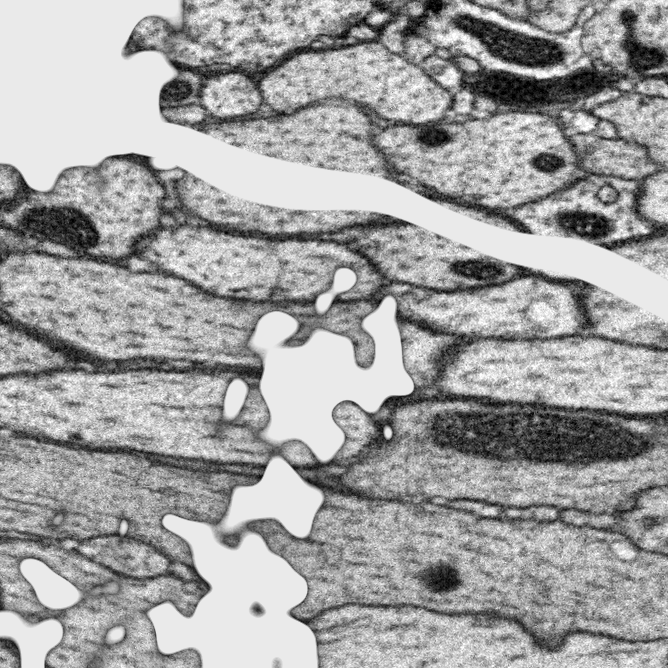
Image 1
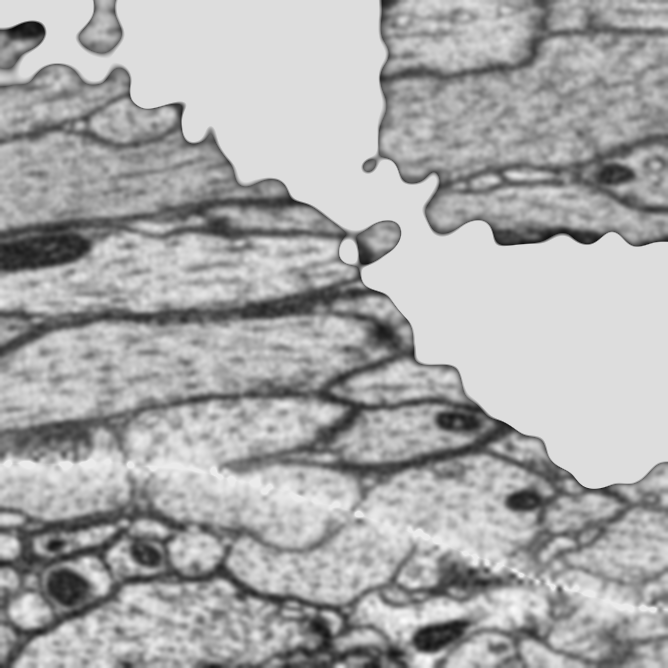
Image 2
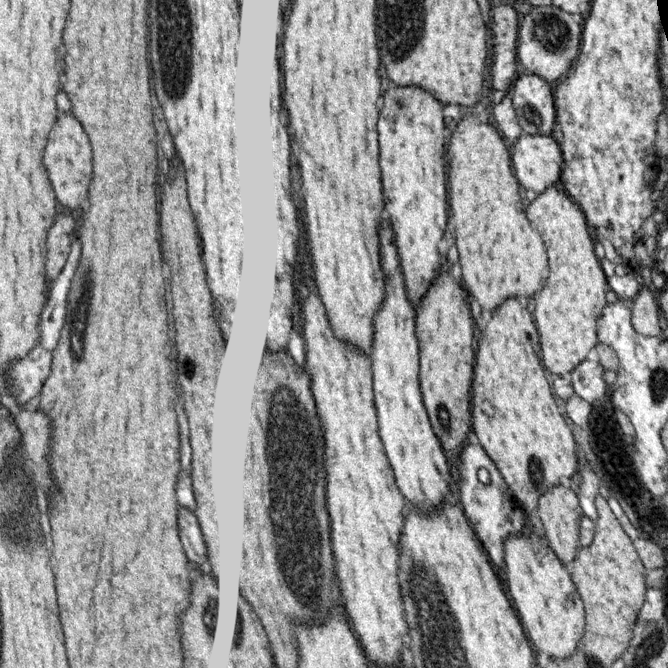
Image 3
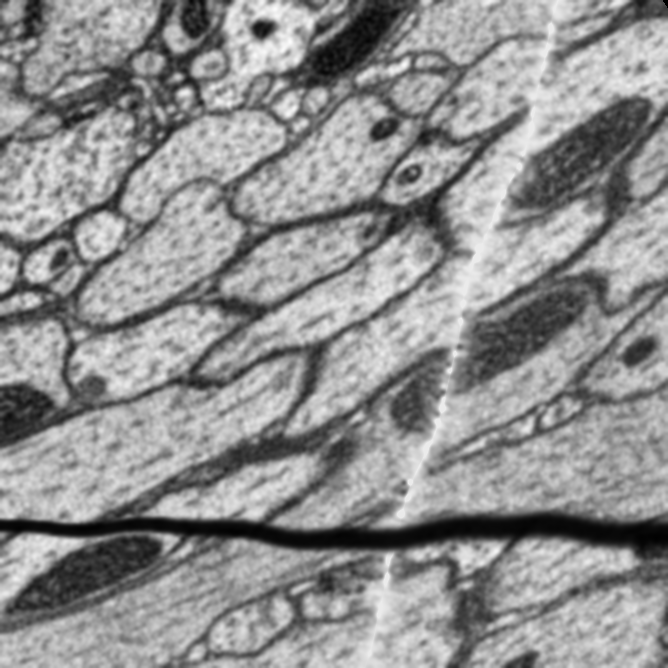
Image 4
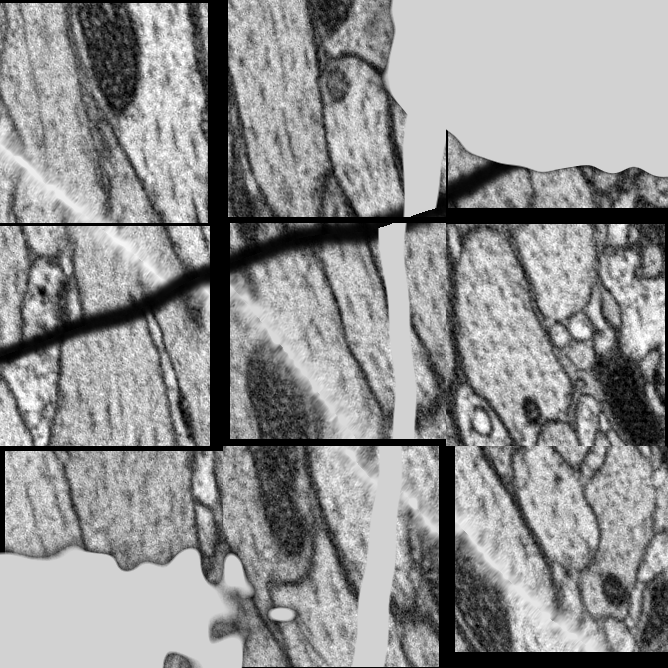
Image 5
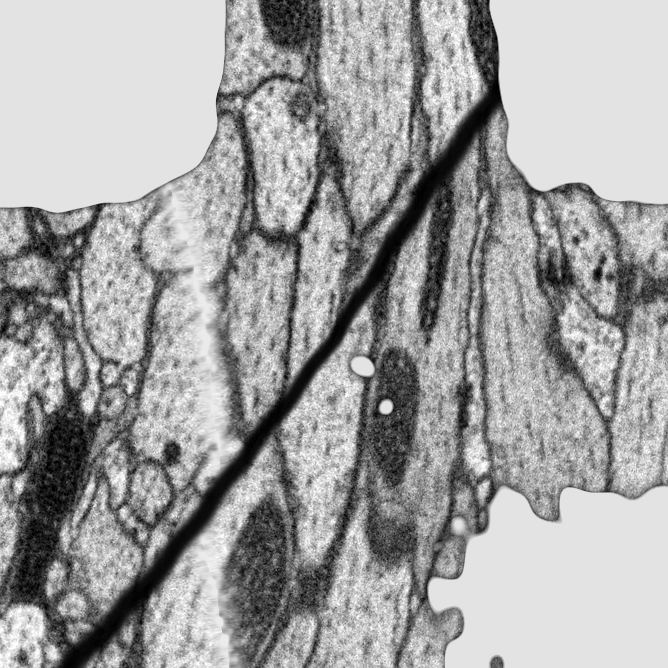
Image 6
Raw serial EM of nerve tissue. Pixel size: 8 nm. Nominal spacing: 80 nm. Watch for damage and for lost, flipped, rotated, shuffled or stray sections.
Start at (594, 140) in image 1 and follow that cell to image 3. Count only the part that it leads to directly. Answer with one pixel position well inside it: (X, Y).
(560, 512)

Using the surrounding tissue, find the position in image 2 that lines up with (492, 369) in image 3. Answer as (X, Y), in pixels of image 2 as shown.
(407, 480)

